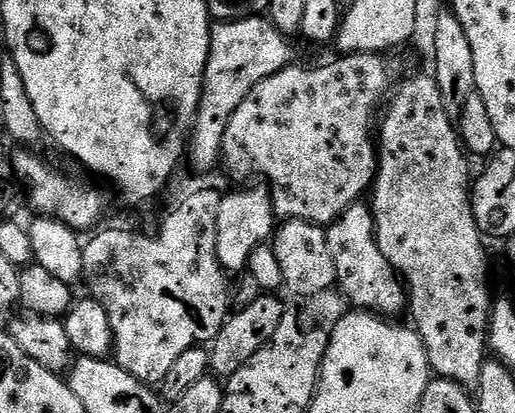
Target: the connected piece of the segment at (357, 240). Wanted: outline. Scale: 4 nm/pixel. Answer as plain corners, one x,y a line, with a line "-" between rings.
369,203
348,206
348,210
344,210
344,214
326,228
326,241
332,262
336,262
337,287
355,309
387,318
401,317
398,315
407,311
408,301
402,278
388,258
380,254
380,246
374,241
374,213

